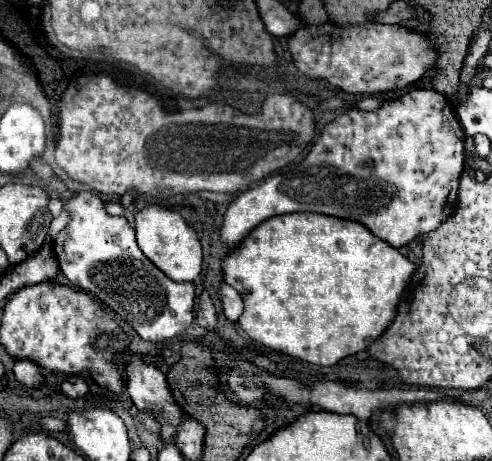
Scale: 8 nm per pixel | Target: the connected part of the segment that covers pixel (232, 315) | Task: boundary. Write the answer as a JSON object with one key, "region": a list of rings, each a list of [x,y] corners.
{"region":[[[222,284],[220,286],[220,298],[222,298],[222,306],[224,306],[226,318],[236,322],[242,316],[242,312],[244,312],[244,302],[242,302],[240,294],[232,286]]]}

